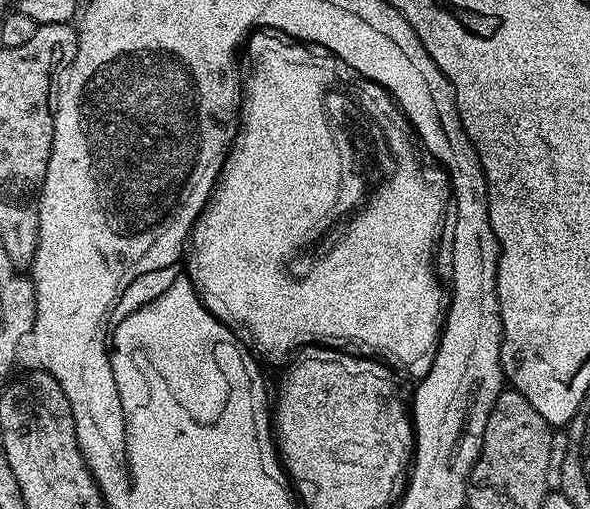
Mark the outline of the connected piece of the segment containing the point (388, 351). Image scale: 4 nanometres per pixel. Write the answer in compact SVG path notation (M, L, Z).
M259 29L259 37L251 37L251 101L243 101L243 141L235 141L235 157L227 157L227 173L219 173L219 197L211 197L211 205L203 205L203 221L195 221L195 237L187 237L187 277L195 277L195 289L194 289L194 291L193 291L193 293L203 293L203 305L202 305L202 306L203 306L203 308L204 308L204 309L211 309L211 317L219 317L219 325L228 325L228 333L235 333L235 341L243 341L243 349L259 349L259 357L283 357L283 349L299 349L299 341L363 341L363 349L379 349L379 357L395 357L395 365L403 365L403 373L427 373L427 357L435 357L435 317L443 317L443 269L451 269L451 253L443 253L443 205L371 205L371 181L387 181L387 197L403 197L403 181L427 181L427 173L419 173L419 157L411 157L411 141L403 141L403 117L395 117L395 109L387 109L387 93L379 93L379 85L363 85L363 77L355 77L355 69L347 69L347 61L331 61L331 53L315 53L315 45L291 45L291 37L275 37L275 29Z

